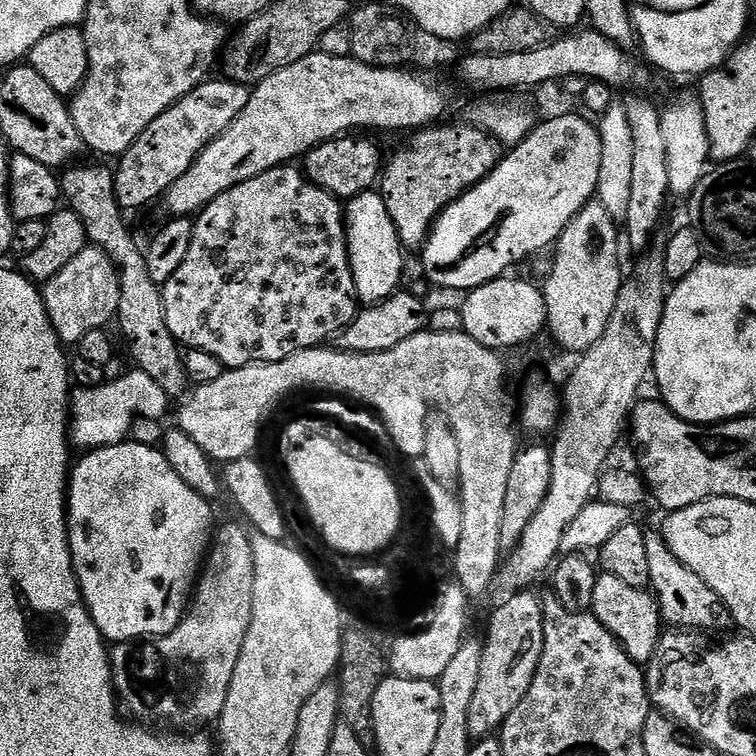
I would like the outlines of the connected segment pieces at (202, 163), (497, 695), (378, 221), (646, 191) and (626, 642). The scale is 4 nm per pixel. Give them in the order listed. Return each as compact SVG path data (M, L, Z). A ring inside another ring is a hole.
M319 50L311 52L306 58L294 62L294 66L286 66L282 70L270 74L270 78L266 78L262 83L255 85L255 87L251 89L250 102L246 102L246 110L242 110L242 114L238 114L238 118L234 118L234 122L229 128L227 128L214 142L210 142L210 146L206 146L206 150L202 150L202 154L192 163L190 170L186 170L186 174L182 174L182 178L178 178L178 182L174 182L171 188L164 193L162 204L165 204L165 206L172 211L171 215L173 217L188 218L193 214L199 213L200 209L206 207L210 202L214 202L214 198L218 198L218 194L226 194L226 190L230 190L242 182L250 182L250 178L258 178L258 174L266 174L266 170L279 168L287 165L289 162L299 161L301 158L307 156L311 148L316 148L319 144L325 144L328 140L335 140L345 134L352 134L357 130L364 130L360 128L385 128L388 132L400 132L403 128L423 130L429 126L435 125L437 121L441 119L439 116L448 108L448 92L446 89L442 88L439 82L432 76L435 75L429 74L424 70L375 68L369 64L363 64L362 62L353 60L351 56L347 56L346 58L334 58L330 54L326 54Z
M525 590L499 602L500 606L488 620L488 637L482 640L482 668L478 670L478 686L470 701L468 719L468 735L472 738L488 738L499 733L514 706L526 698L526 690L530 690L530 682L534 682L544 649L542 600L532 590Z
M379 191L363 192L347 201L344 227L348 230L348 257L359 303L364 306L382 304L401 287L406 249L400 243L390 210L386 210L386 202Z
M636 94L632 101L624 108L623 119L630 126L630 134L634 140L634 158L628 161L633 167L633 179L630 181L630 207L626 210L626 218L622 222L623 231L626 233L626 244L632 248L647 249L656 227L660 224L660 215L664 212L664 203L670 200L668 187L670 186L670 170L666 166L666 141L662 134L662 122L660 121L661 109L655 108L648 100L643 100L643 95Z
M607 574L597 575L591 613L606 626L606 630L610 630L610 634L614 634L634 663L647 665L662 635L660 604L648 588L630 586Z

